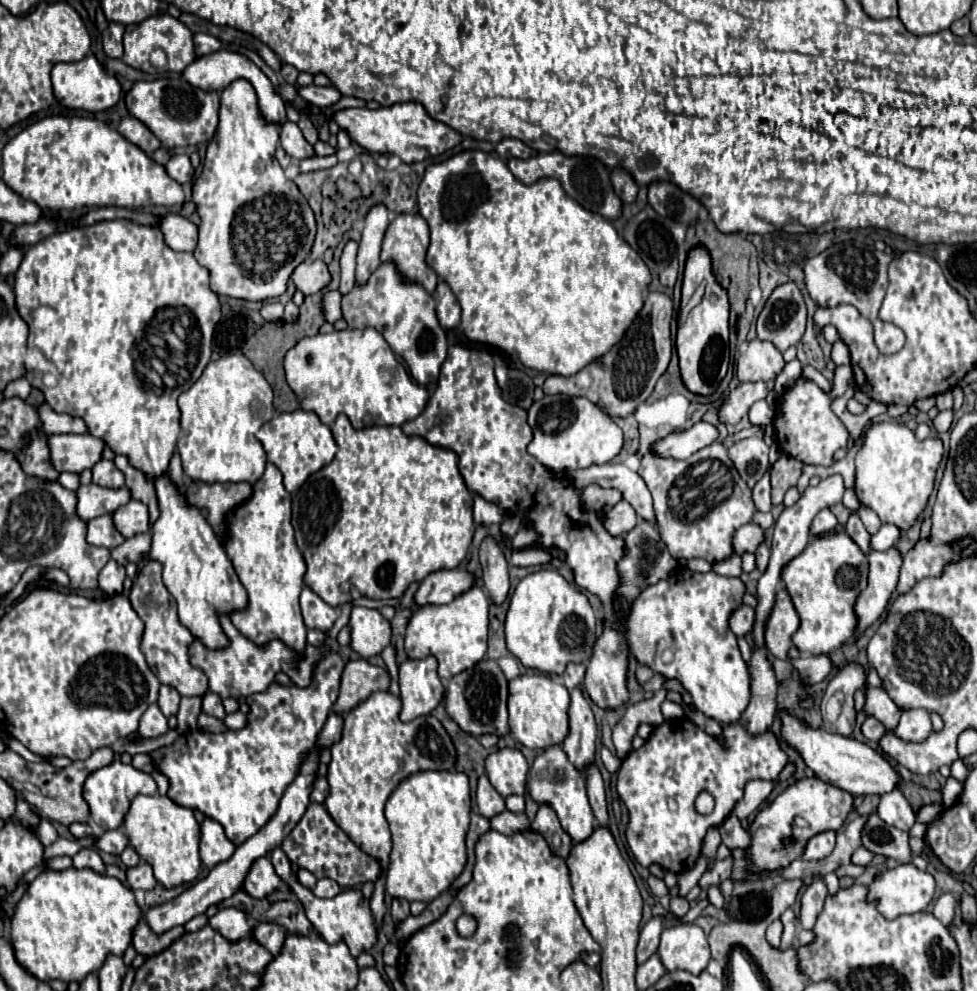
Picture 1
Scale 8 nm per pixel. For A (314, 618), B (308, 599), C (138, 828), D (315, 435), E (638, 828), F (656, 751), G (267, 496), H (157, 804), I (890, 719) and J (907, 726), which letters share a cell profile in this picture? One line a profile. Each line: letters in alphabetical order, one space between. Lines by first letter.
A B
C H
D
E F
G
I
J

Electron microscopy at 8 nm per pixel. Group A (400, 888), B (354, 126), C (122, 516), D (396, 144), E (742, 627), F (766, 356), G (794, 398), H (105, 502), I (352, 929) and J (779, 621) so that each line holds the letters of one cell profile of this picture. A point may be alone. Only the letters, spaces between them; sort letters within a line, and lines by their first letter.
A
B D
C
E
F
G
H
I
J

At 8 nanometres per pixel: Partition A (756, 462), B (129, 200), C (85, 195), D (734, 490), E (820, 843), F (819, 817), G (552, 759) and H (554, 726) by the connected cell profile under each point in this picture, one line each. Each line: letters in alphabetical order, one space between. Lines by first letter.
A
B C
D
E
F
G
H

